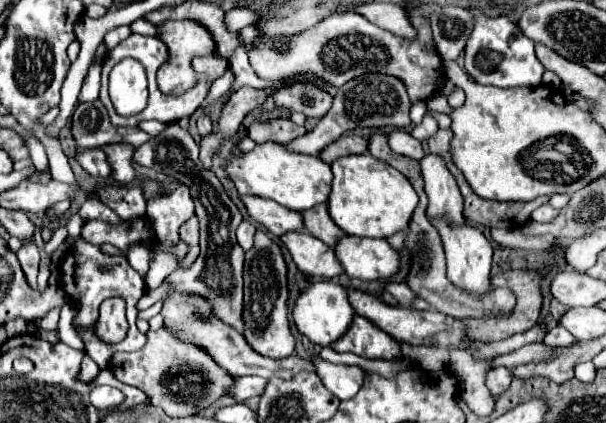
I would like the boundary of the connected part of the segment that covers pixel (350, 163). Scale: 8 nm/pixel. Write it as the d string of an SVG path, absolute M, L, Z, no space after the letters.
M368 152L360 156L354 154L338 158L338 162L332 164L332 172L334 182L328 200L328 212L342 230L352 236L388 238L394 232L408 228L412 212L418 206L418 194L402 172Z

